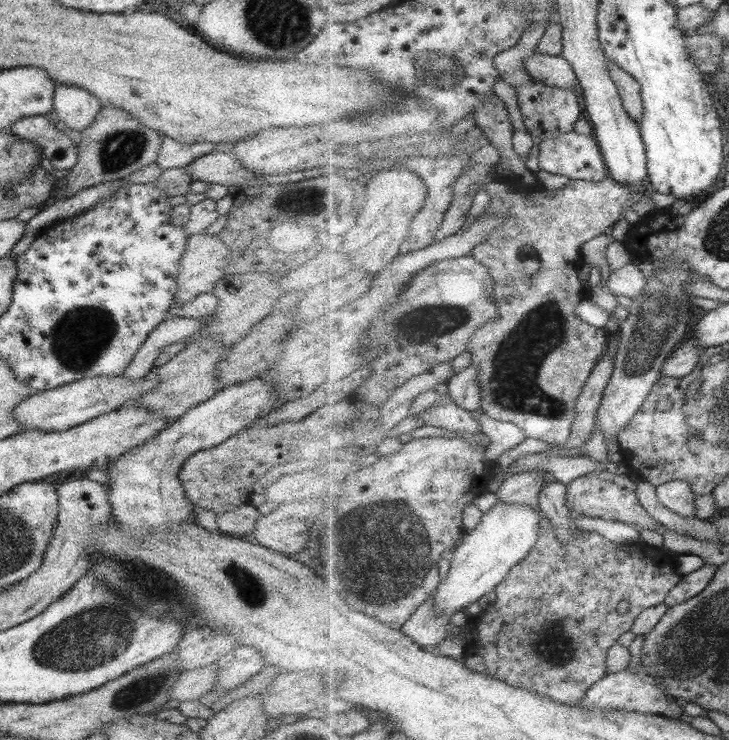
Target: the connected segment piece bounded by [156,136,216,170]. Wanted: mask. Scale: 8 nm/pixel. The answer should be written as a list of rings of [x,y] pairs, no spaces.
[[[170,136],[162,139],[162,147],[160,147],[160,153],[156,157],[156,164],[162,170],[167,168],[188,166],[192,161],[198,159],[198,157],[212,152],[216,144],[214,142],[194,142],[194,144],[182,144],[182,142],[176,142],[174,138]]]

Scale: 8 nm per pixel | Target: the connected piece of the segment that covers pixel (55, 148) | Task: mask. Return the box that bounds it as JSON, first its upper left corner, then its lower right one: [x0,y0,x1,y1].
[10,115,78,169]

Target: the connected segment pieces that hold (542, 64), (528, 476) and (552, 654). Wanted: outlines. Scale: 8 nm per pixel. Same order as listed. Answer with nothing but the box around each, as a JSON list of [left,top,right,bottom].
[[525,53,581,89],[496,468,555,508],[464,514,682,705]]

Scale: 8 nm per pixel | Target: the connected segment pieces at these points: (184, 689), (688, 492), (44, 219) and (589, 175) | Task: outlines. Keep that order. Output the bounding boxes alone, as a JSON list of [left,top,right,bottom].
[[170,664,218,703],[658,480,698,517],[9,179,128,258],[539,131,612,181]]

